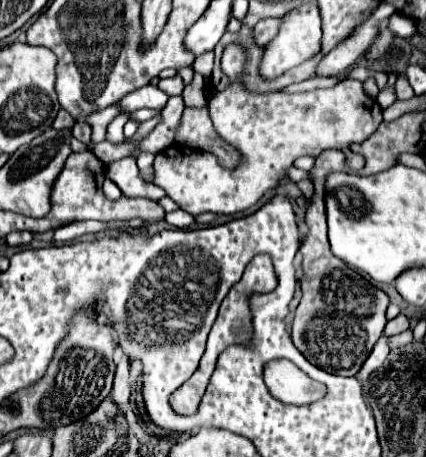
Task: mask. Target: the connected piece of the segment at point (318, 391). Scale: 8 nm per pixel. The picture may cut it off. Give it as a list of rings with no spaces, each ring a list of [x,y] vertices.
[[[273,359],[265,365],[263,371],[265,385],[275,399],[291,405],[307,405],[323,399],[327,395],[327,387],[323,383],[307,377],[293,361],[289,359]]]

